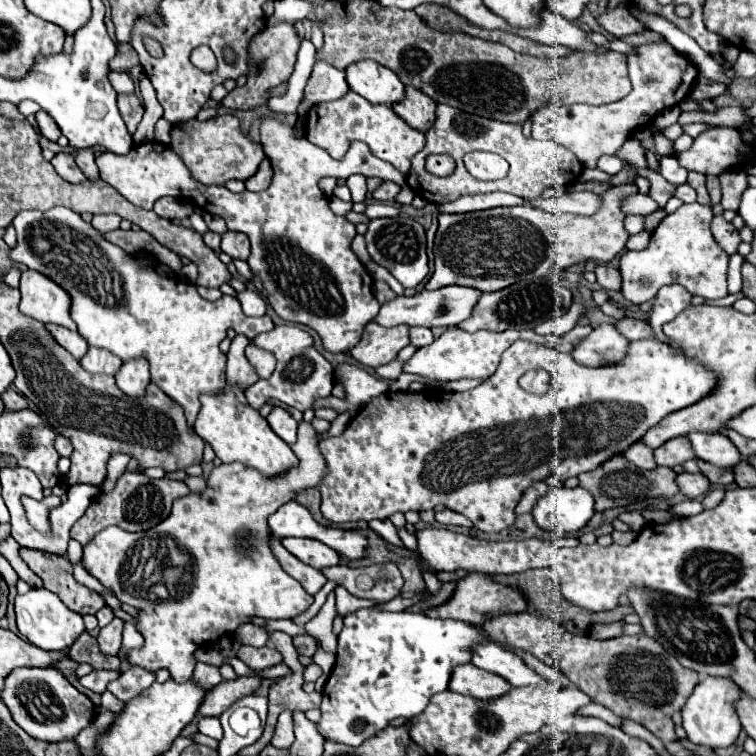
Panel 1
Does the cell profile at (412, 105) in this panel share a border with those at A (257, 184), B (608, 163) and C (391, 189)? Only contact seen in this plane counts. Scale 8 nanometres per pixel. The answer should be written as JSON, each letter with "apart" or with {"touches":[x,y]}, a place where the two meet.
{"A":"apart","B":"apart","C":"apart"}

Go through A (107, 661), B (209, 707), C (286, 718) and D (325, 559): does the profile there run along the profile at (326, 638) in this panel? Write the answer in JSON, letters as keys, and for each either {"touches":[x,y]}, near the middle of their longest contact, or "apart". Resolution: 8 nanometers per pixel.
{"A":"apart","B":"apart","C":"apart","D":"apart"}

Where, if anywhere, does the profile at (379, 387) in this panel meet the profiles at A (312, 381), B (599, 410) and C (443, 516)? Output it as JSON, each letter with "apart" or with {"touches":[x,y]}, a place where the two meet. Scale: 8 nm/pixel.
{"A":{"touches":[319,397]},"B":{"touches":[372,399]},"C":"apart"}

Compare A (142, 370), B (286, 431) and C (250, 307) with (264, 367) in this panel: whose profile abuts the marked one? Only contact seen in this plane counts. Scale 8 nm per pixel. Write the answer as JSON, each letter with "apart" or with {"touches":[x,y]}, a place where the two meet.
{"A":"apart","B":"apart","C":"apart"}

